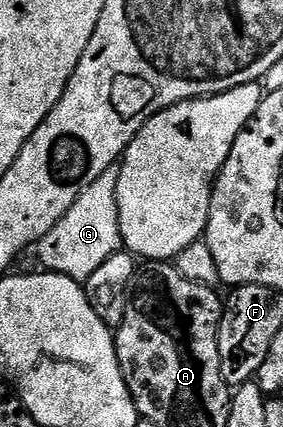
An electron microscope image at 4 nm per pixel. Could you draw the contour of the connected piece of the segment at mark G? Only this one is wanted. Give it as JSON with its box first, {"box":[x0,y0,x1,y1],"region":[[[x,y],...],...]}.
{"box":[36,165,123,284],"region":[[[120,165],[108,167],[100,177],[64,212],[64,216],[36,243],[37,261],[46,272],[70,277],[84,284],[104,264],[104,260],[123,249],[120,212],[116,200],[116,184],[120,184]]]}

